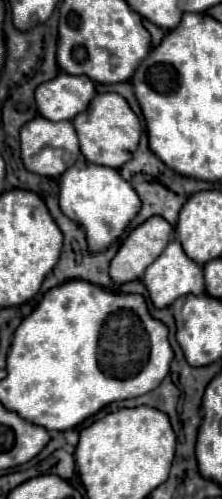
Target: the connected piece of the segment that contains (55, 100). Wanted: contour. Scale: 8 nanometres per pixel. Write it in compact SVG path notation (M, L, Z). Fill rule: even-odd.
M58 72L54 80L40 84L35 91L38 112L52 120L72 120L78 112L84 112L94 98L94 82L88 76L70 76Z

